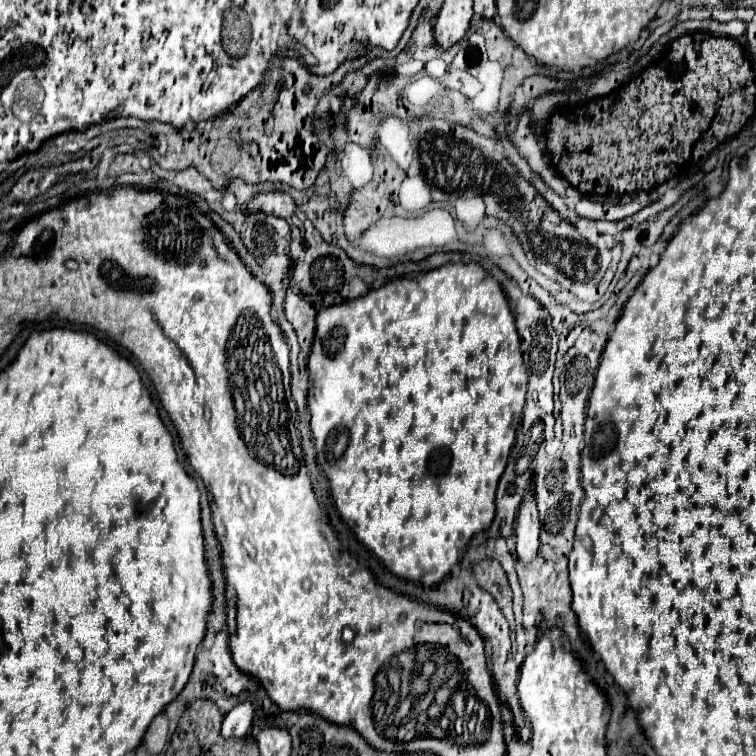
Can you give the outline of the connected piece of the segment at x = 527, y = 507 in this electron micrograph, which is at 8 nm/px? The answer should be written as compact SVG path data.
M528 489L516 515L516 555L524 565L532 563L538 557L540 529L542 527L538 521L536 501L532 495L532 489Z

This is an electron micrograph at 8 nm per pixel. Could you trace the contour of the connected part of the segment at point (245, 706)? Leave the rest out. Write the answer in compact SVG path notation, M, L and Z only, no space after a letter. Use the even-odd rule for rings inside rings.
M244 701L236 705L230 713L226 713L222 723L222 735L224 737L246 737L254 719L254 707L252 703Z

